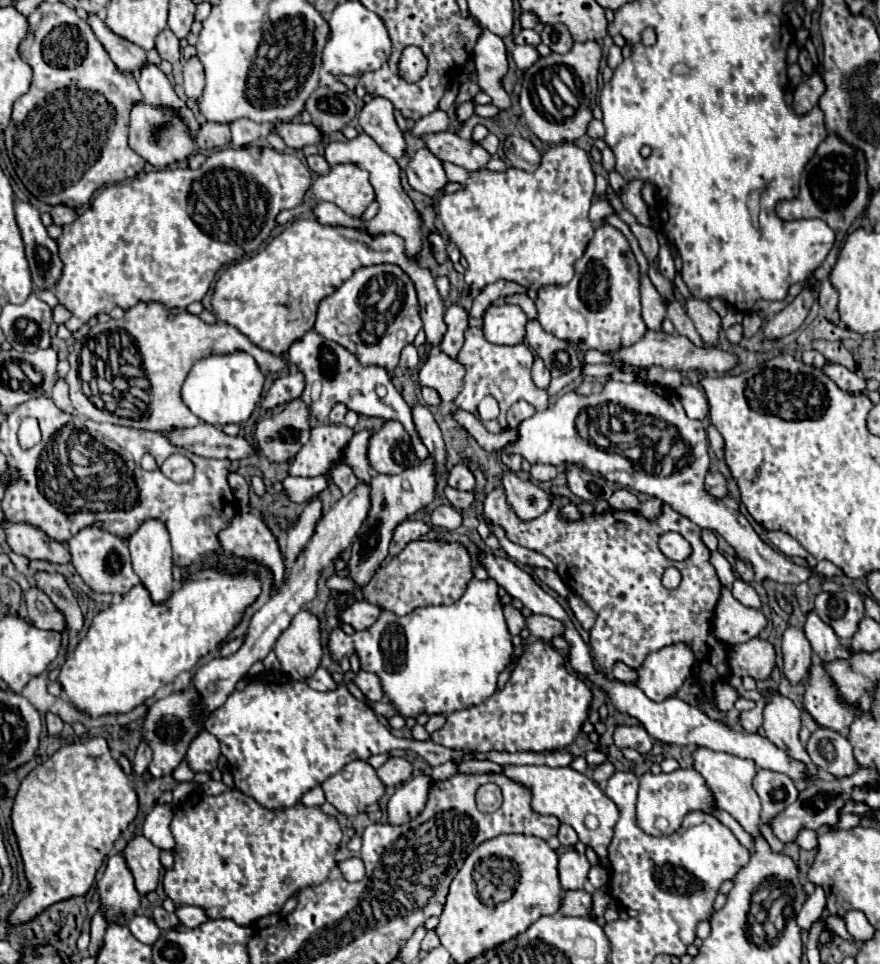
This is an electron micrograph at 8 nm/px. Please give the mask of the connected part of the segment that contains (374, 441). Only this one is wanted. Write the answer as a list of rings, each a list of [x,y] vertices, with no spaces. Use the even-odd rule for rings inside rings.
[[[387,420],[383,428],[369,438],[369,464],[381,474],[399,474],[403,468],[417,464],[409,432],[397,420]]]

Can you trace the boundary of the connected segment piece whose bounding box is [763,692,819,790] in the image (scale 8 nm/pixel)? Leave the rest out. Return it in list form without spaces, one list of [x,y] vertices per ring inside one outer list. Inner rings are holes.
[[[771,692],[769,704],[765,706],[765,712],[763,712],[763,720],[765,720],[763,730],[765,730],[765,736],[777,748],[787,752],[787,756],[791,756],[793,760],[799,760],[807,766],[807,776],[795,782],[797,790],[805,790],[811,782],[819,778],[819,770],[811,762],[803,744],[799,742],[799,728],[801,728],[799,714],[801,714],[799,708],[789,698],[783,698],[779,692]]]

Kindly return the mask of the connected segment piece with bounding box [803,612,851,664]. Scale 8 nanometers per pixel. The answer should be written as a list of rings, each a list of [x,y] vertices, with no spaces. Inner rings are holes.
[[[815,612],[807,614],[807,622],[805,622],[803,630],[813,646],[813,652],[825,664],[829,664],[833,660],[849,660],[851,658],[851,650],[841,644],[835,630],[829,624],[825,624]]]

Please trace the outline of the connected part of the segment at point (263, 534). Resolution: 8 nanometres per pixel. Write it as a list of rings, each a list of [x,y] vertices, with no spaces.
[[[251,512],[235,514],[229,526],[225,526],[219,532],[219,544],[223,550],[235,556],[263,562],[265,566],[271,568],[275,584],[277,586],[281,584],[285,572],[283,554],[279,550],[275,534],[269,530],[269,526],[263,522],[261,516]]]

